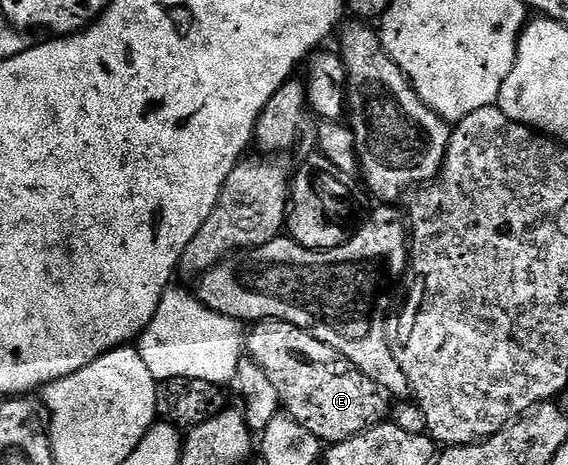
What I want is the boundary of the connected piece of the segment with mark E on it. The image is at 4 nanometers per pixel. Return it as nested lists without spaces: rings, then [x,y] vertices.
[[[274,320],[254,323],[245,338],[245,354],[255,361],[261,368],[261,372],[265,372],[265,376],[269,378],[269,384],[277,388],[279,405],[286,415],[297,424],[303,425],[323,444],[349,440],[369,428],[378,426],[388,417],[389,398],[384,391],[380,390],[377,383],[369,380],[348,358],[341,356],[341,352],[329,348],[329,344],[321,344],[321,340],[309,336],[309,332],[293,324]]]

